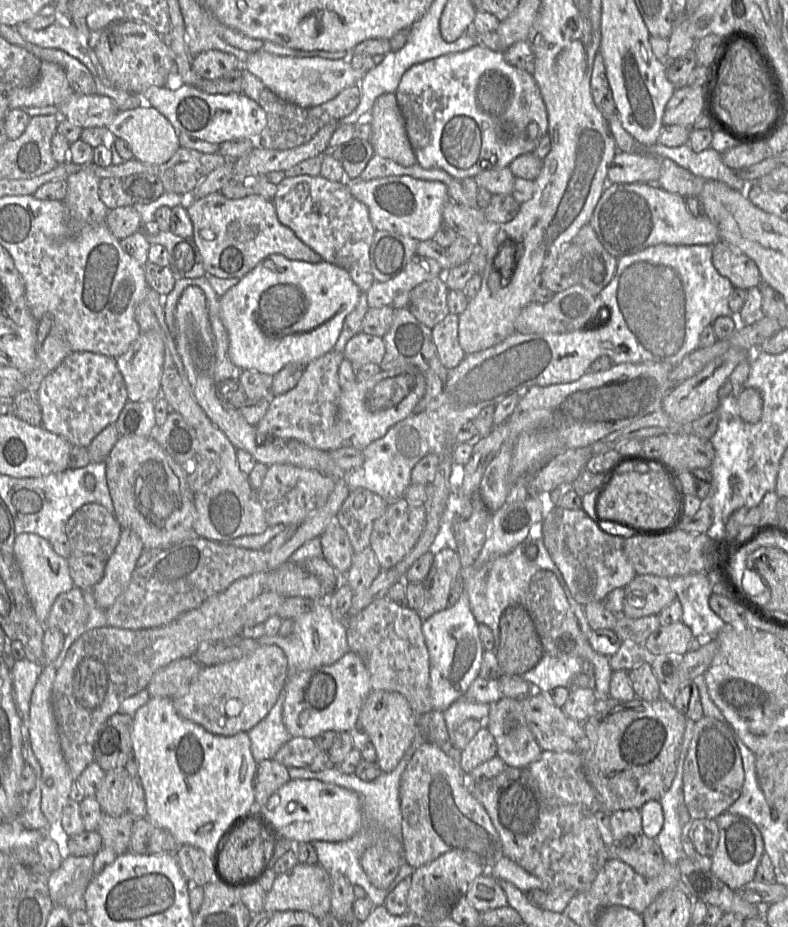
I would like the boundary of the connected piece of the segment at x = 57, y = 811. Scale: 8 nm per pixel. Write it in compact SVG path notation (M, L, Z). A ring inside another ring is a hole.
M46 663L37 683L33 689L30 702L29 734L32 750L42 769L41 774L41 810L50 823L46 835L50 836L58 844L58 836L62 810L68 799L73 783L68 764L63 756L57 733L57 724L53 713L51 694L56 676L56 668L52 663Z

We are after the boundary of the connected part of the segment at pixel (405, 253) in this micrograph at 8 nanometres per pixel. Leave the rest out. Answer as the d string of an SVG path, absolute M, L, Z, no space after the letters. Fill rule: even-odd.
M376 230L370 246L370 264L374 280L395 278L417 254L419 240L398 233Z

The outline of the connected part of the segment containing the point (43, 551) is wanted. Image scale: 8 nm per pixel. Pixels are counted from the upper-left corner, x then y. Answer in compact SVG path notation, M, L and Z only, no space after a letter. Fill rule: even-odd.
M35 533L16 535L14 557L22 572L24 585L36 617L45 625L57 596L71 590L75 586L69 573L68 561L54 551L48 540Z

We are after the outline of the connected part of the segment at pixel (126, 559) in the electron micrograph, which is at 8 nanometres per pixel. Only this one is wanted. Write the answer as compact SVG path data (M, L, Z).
M122 529L114 552L105 561L104 575L92 590L100 608L107 610L123 593L144 549L141 539L135 532Z

